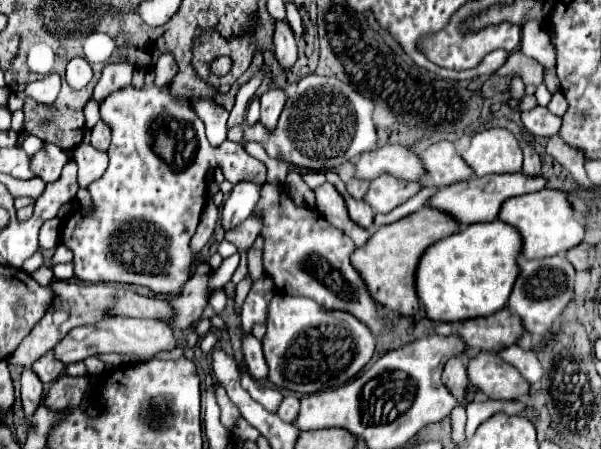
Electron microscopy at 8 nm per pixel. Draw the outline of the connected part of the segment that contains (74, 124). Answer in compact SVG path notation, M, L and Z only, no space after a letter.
M94 66L94 78L92 78L90 84L84 86L80 92L74 92L74 90L66 84L66 80L62 80L62 90L60 90L56 102L50 104L50 106L42 106L42 104L34 102L32 98L26 98L26 104L24 104L24 116L26 116L26 118L24 118L24 128L22 128L22 132L24 132L24 134L34 134L34 136L42 138L44 142L52 142L52 144L60 146L62 150L72 150L72 148L76 148L76 146L82 142L82 136L84 136L84 112L82 112L82 110L84 110L86 102L90 100L96 82L98 82L100 76L102 76L102 68L104 68L104 66Z

